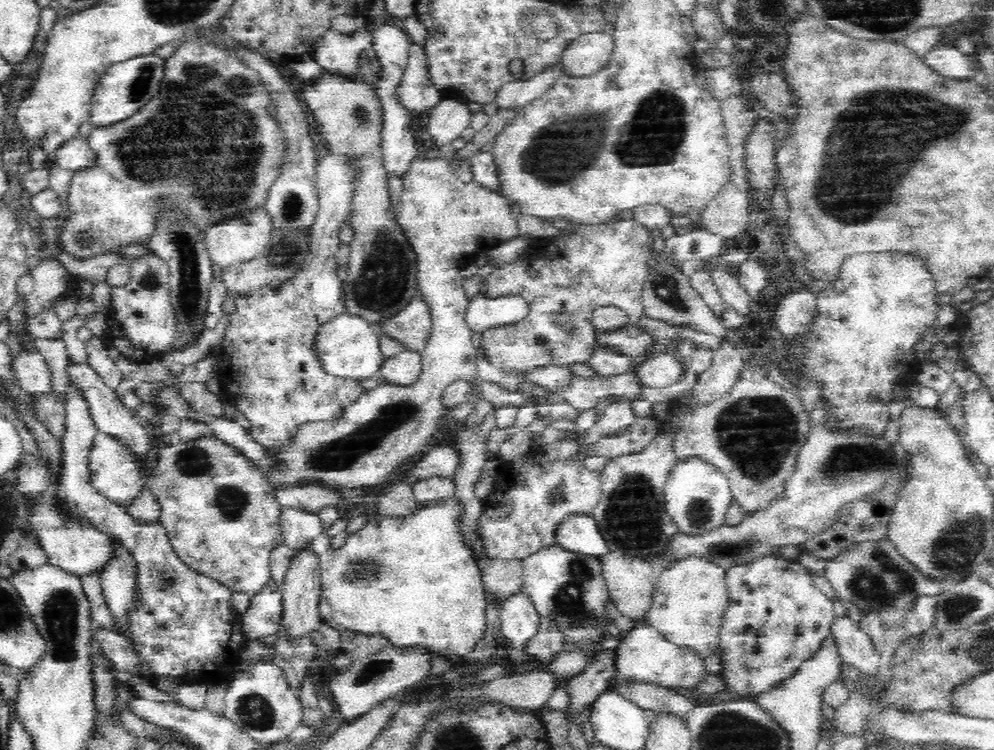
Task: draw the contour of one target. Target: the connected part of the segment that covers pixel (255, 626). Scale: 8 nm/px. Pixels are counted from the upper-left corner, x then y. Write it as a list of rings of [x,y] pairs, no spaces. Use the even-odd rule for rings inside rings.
[[[271,579],[267,586],[250,598],[246,612],[241,614],[241,629],[249,640],[277,634],[282,620],[281,589]]]

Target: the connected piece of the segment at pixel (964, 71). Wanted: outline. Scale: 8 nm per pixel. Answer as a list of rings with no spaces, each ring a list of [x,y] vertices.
[[[938,46],[924,57],[933,72],[948,79],[968,79],[975,72],[974,57],[960,52],[954,46]]]

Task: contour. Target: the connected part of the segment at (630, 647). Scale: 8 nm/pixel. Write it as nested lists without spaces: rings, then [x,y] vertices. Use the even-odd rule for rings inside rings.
[[[638,624],[633,630],[625,633],[617,646],[617,674],[623,678],[636,678],[640,682],[649,682],[664,687],[693,689],[703,683],[708,675],[704,668],[704,656],[700,656],[693,648],[682,644],[674,644],[653,626]]]

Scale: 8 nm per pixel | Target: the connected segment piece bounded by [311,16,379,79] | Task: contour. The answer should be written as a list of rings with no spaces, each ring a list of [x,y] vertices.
[[[364,17],[365,26],[360,30],[344,34],[331,28],[318,40],[311,55],[326,73],[357,79],[360,55],[373,46],[374,30],[379,26],[377,18]]]

